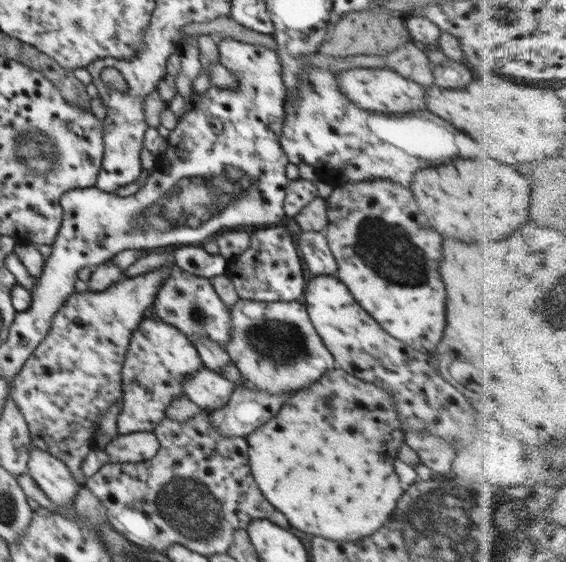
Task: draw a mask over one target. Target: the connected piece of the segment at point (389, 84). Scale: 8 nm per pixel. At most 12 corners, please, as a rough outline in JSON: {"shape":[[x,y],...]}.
{"shape":[[391,69],[338,72],[340,90],[382,114],[426,109],[424,86]]}

